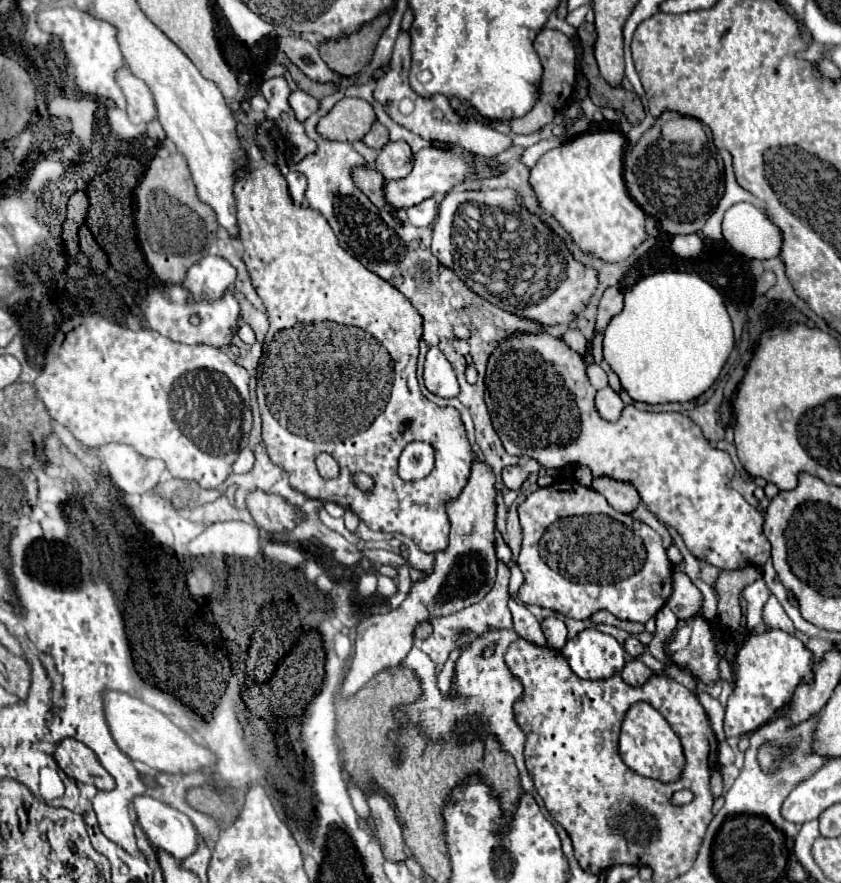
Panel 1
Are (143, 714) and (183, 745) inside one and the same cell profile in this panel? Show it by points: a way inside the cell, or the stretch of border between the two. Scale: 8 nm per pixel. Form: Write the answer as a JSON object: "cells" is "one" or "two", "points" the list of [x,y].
{"cells":"one","points":[[163,733]]}

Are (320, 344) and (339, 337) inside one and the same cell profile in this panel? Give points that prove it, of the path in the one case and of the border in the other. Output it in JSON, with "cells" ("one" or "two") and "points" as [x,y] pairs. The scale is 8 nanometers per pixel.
{"cells":"one","points":[[328,324]]}

